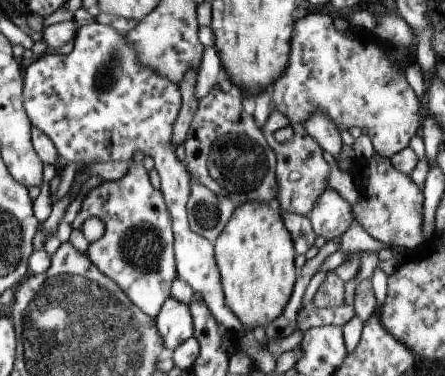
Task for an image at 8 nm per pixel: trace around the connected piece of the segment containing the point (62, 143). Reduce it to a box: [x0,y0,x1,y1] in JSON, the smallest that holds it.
[22,21,245,338]

